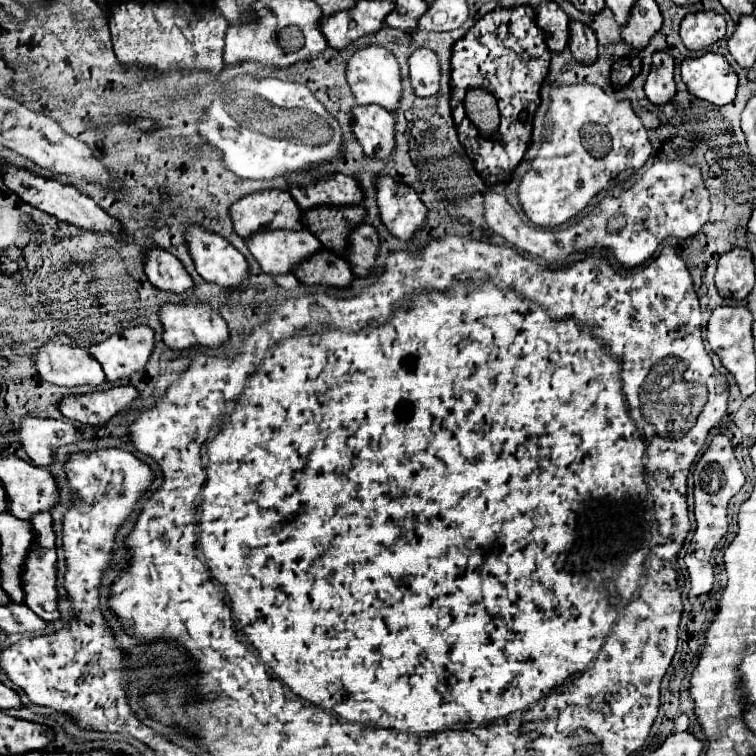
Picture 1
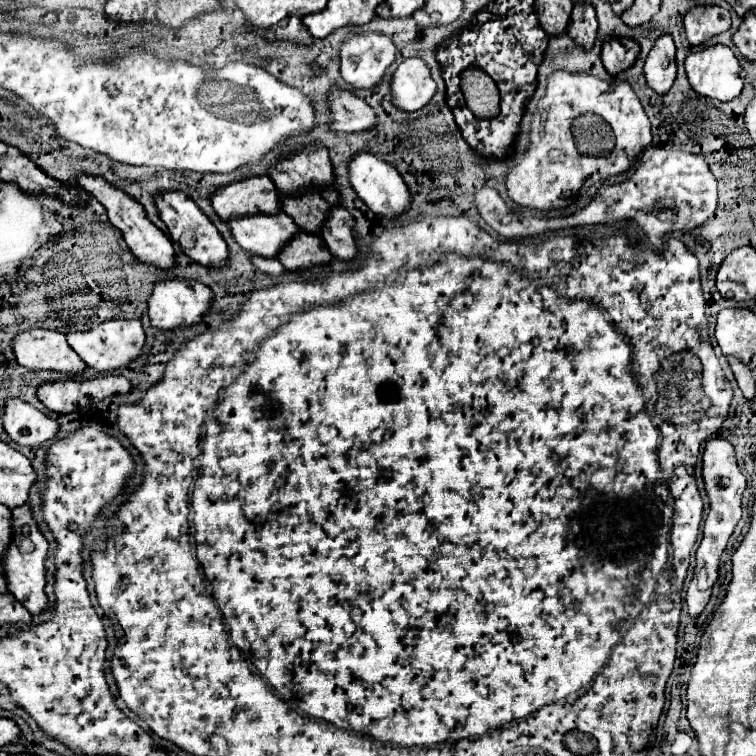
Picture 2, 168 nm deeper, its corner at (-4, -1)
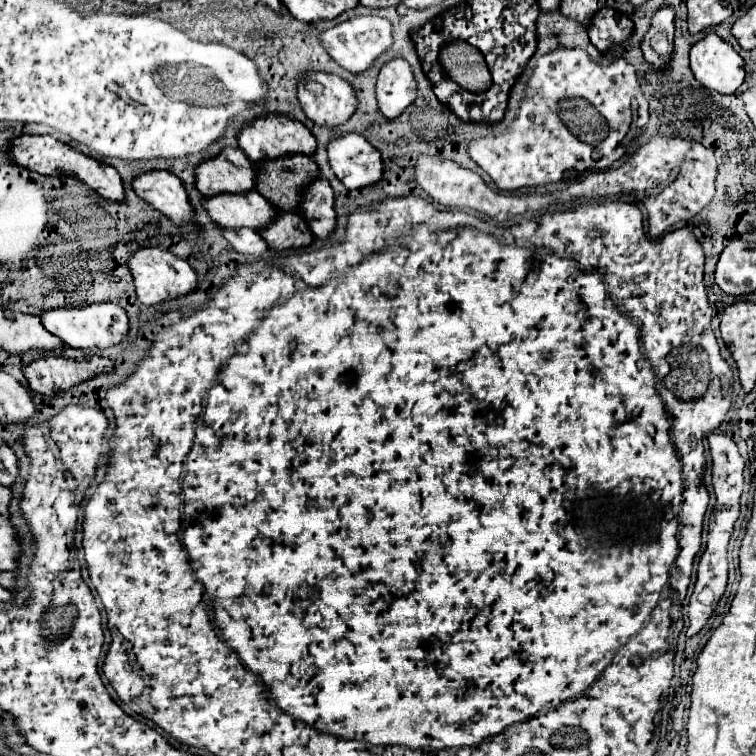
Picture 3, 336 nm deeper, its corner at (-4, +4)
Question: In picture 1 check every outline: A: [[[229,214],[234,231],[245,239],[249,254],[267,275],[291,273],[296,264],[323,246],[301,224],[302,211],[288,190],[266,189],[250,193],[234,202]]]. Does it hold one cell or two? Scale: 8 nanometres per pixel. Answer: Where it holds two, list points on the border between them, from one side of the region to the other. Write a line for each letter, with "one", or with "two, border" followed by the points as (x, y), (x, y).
A: two, border (303, 228), (261, 230), (250, 234), (245, 239)

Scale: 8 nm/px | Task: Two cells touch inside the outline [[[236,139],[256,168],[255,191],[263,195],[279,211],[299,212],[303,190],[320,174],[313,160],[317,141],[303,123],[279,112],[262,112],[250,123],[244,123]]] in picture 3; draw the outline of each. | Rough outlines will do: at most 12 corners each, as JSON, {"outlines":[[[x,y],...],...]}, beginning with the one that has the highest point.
{"outlines":[[[262,112],[244,123],[237,147],[253,164],[313,155],[317,141],[300,121]],[[312,155],[255,163],[255,191],[299,212],[320,174]]]}

